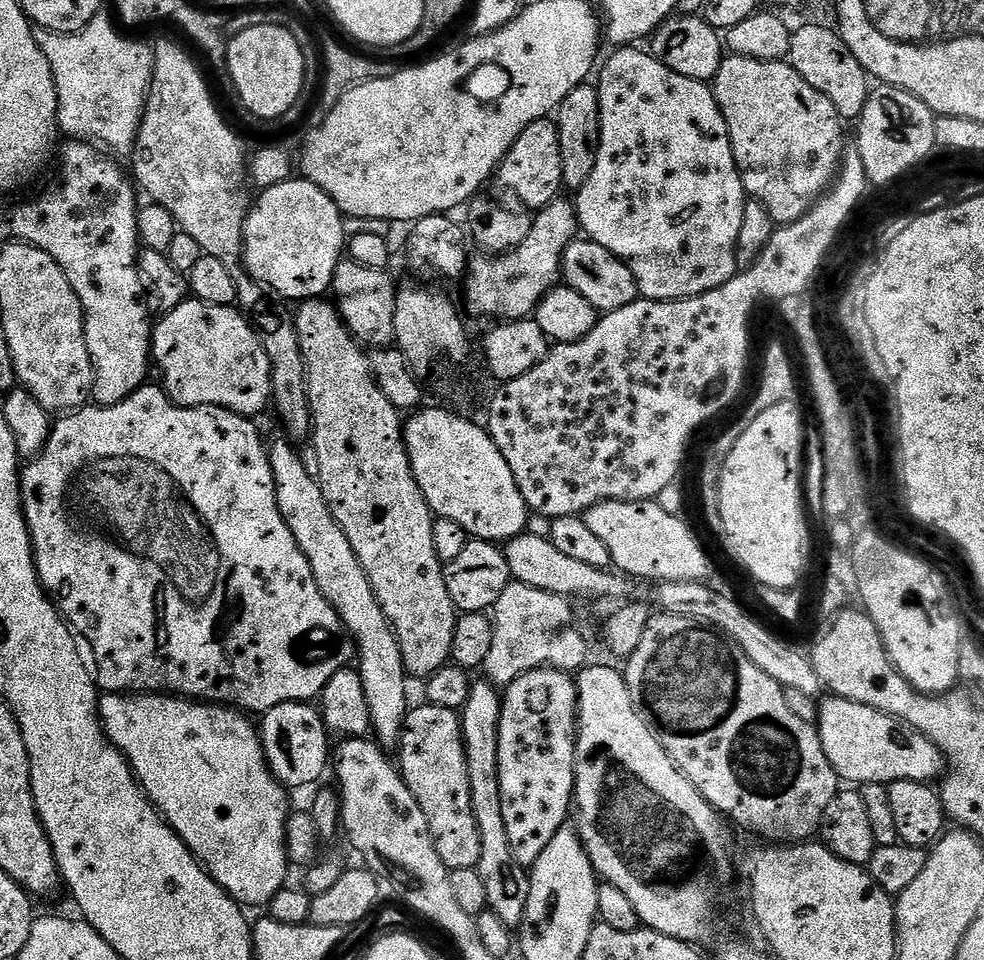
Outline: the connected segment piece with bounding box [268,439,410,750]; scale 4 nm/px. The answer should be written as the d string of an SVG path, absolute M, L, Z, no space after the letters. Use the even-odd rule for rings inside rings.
M287 439L284 440L270 444L268 454L276 483L278 510L286 526L290 526L290 534L294 534L302 554L306 554L322 598L330 602L354 645L354 656L358 664L360 660L358 671L362 678L362 690L366 690L366 706L370 706L372 715L371 731L385 749L395 749L400 742L404 720L410 711L410 680L404 671L398 638L388 624L386 614L382 614L378 598L374 598L374 590L362 570L362 562L358 562L346 534L340 529L340 523L330 514L330 506L326 506L320 481L310 471L309 465L307 468L300 461L299 454L291 448L293 445Z

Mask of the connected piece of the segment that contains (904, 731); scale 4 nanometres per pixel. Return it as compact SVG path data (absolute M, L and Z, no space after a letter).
M829 695L827 699L821 699L818 704L818 731L822 750L841 781L849 780L852 783L849 785L852 786L890 785L903 780L923 784L935 781L935 776L937 775L937 779L945 771L943 754L938 750L938 746L934 746L934 742L930 742L930 738L926 738L922 733L916 732L907 724L900 723L893 716L887 716L884 712L874 710L870 706L862 706L862 702L854 702L834 695Z

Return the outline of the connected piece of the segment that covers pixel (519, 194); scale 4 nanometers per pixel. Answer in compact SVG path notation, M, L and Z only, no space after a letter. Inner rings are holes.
M545 118L526 126L514 142L514 146L504 156L500 167L494 173L495 183L500 183L506 191L512 192L516 200L521 200L528 210L539 210L551 204L561 195L564 179L562 178L562 152L558 146L558 130L551 119Z

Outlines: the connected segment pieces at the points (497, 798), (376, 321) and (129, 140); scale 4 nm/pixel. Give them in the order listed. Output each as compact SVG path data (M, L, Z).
M473 683L468 701L460 712L466 766L470 774L470 798L482 844L480 861L475 869L480 873L482 882L486 882L489 909L498 914L498 918L502 918L508 928L516 930L526 914L530 872L518 863L514 854L510 854L510 842L506 842L506 821L502 818L502 786L498 782L498 722L502 696L491 683L483 683Z
M344 258L334 270L332 279L330 292L331 295L336 295L336 311L344 320L345 328L361 345L372 350L383 350L394 341L394 310L398 284L388 275L387 271L366 270L366 266L358 266L358 262Z
M109 16L94 17L80 32L65 34L36 28L34 35L54 74L59 131L63 135L65 132L73 141L91 142L109 153L128 154L136 147L140 119L144 117L144 101L152 82L154 52L136 40L119 36L117 25Z

